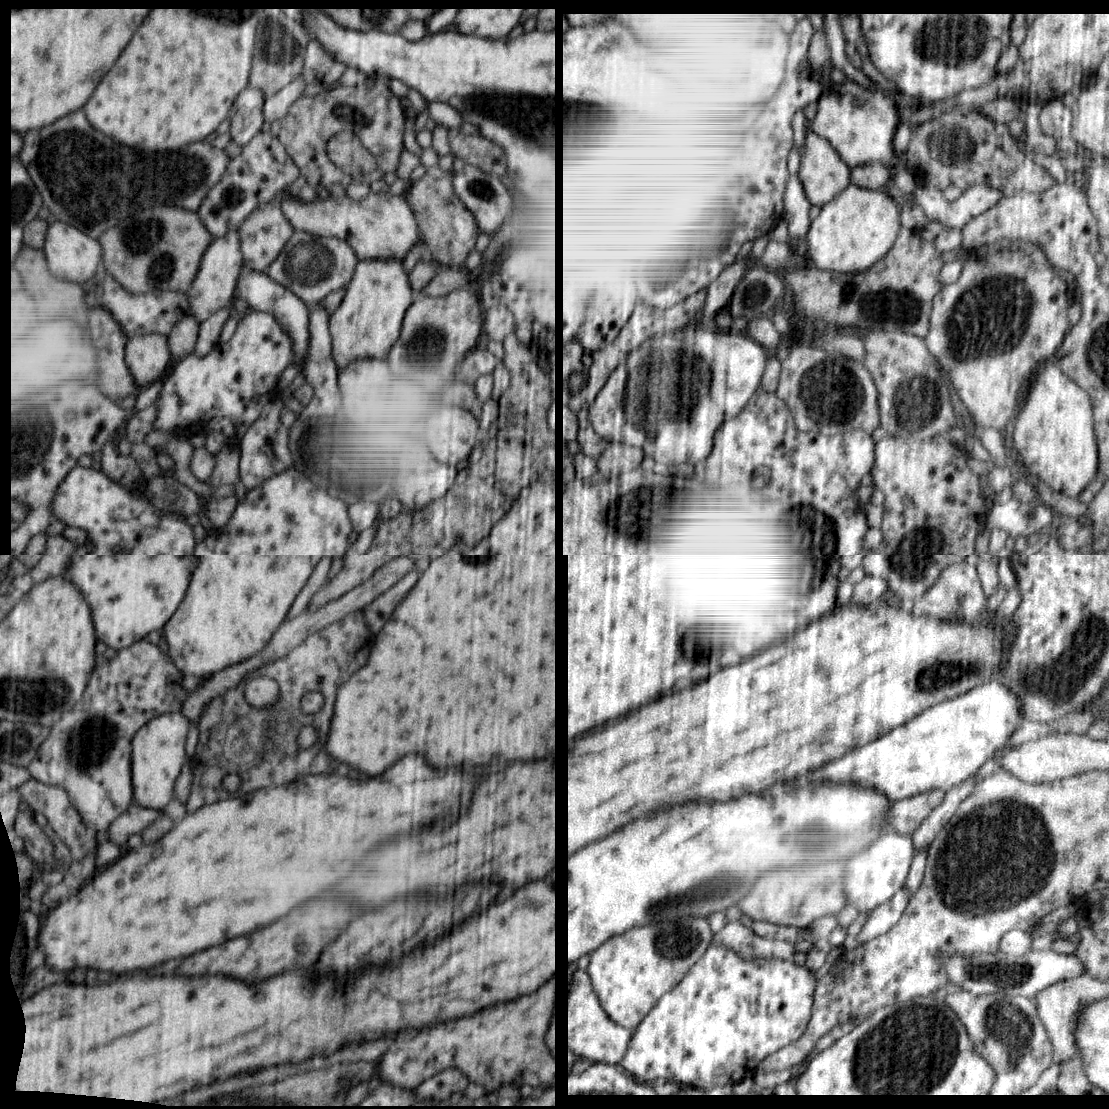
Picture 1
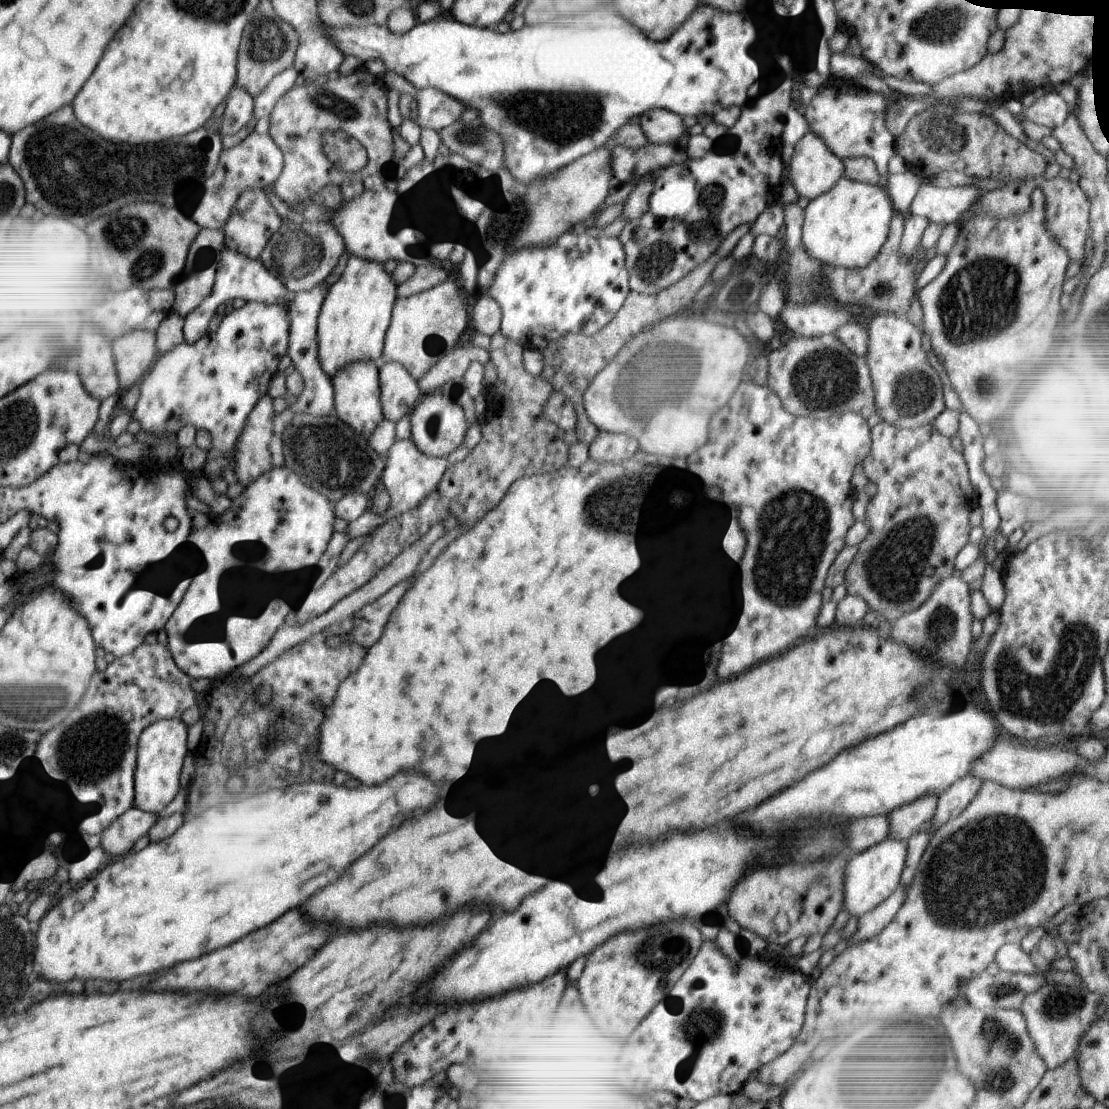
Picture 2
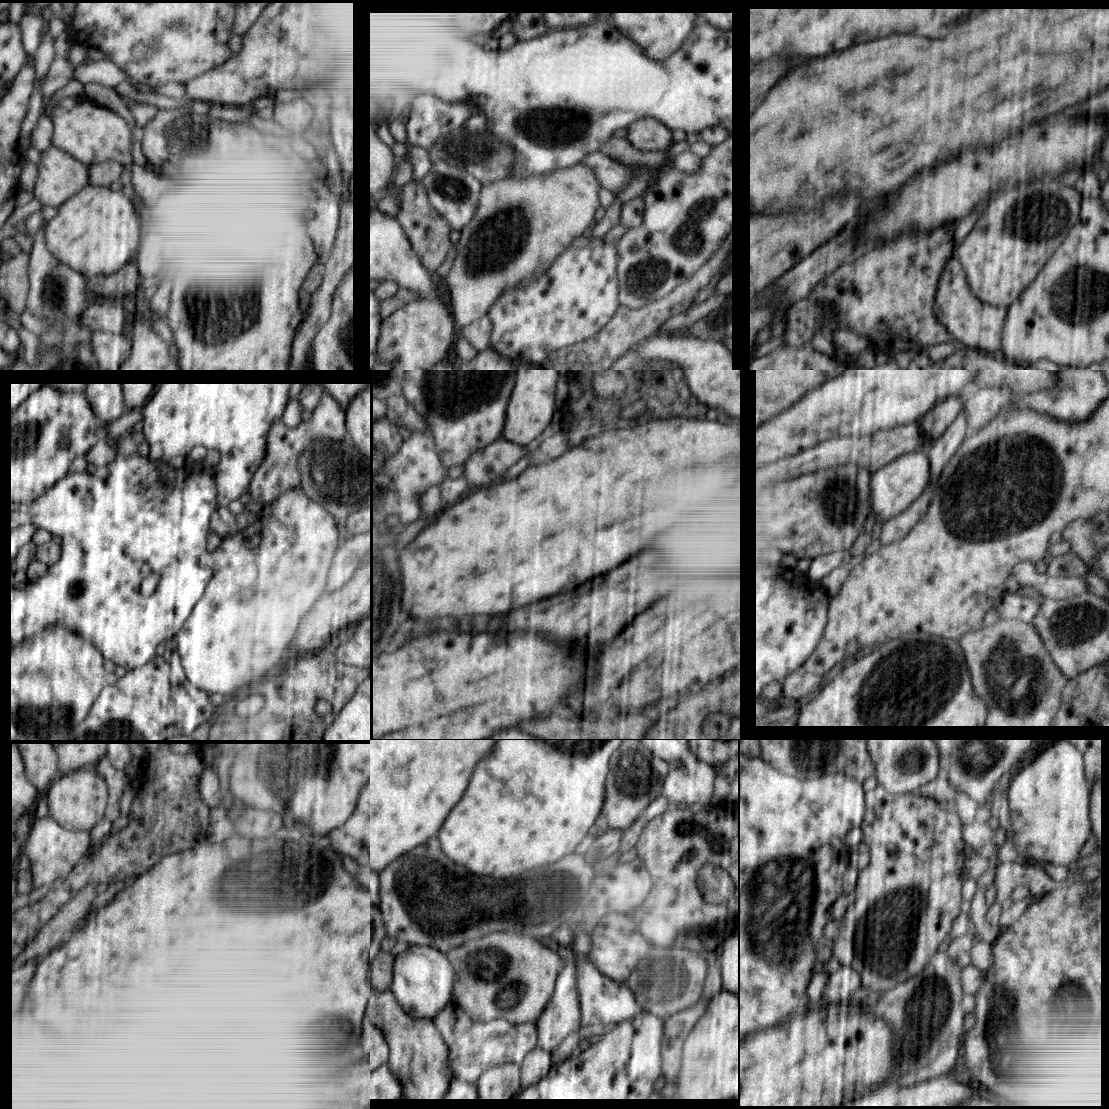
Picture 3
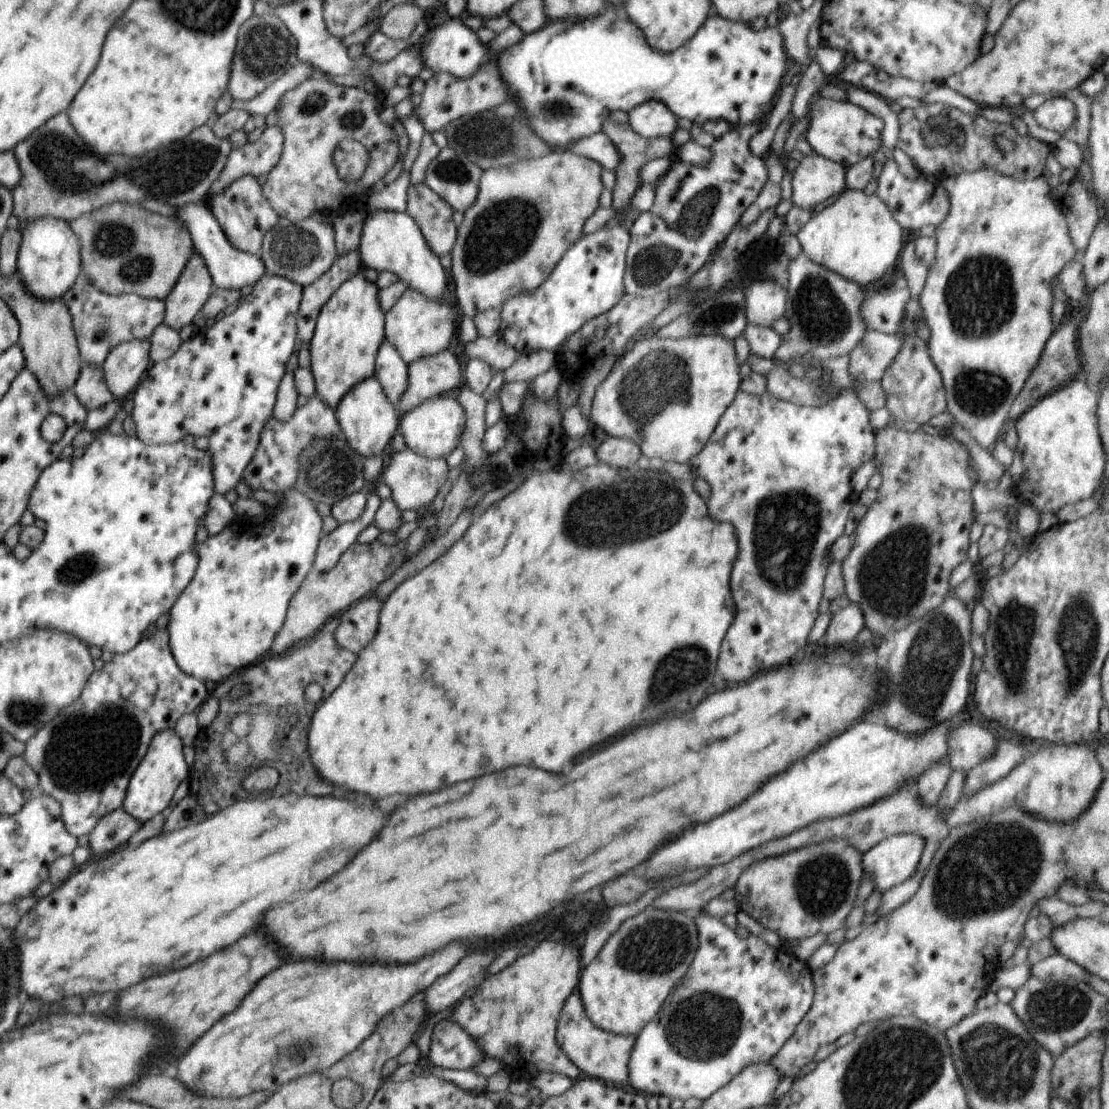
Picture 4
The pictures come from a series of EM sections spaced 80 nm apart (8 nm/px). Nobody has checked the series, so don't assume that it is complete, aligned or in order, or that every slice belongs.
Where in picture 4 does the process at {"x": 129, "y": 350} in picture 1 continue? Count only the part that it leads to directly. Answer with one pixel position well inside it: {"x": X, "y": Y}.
{"x": 126, "y": 366}

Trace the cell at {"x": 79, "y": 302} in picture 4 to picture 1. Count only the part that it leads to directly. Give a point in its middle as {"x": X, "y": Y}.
{"x": 157, "y": 313}

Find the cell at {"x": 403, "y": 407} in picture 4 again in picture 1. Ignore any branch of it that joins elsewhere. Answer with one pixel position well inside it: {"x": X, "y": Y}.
{"x": 477, "y": 363}

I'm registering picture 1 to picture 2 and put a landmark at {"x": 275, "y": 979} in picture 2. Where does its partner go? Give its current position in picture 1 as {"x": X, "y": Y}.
{"x": 275, "y": 976}

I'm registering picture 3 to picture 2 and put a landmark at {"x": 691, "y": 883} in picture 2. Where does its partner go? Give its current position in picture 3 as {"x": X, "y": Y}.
{"x": 1071, "y": 152}

